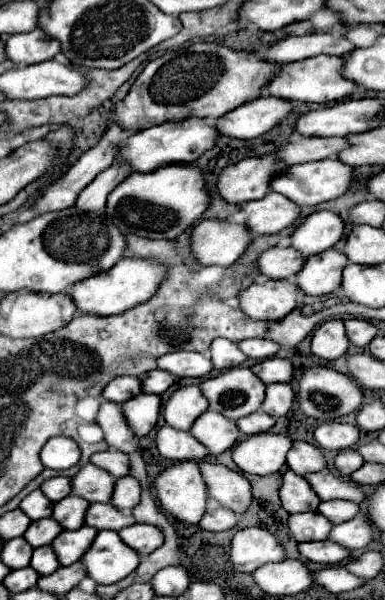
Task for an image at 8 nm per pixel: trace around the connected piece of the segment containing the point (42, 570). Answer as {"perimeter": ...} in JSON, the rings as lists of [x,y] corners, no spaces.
{"perimeter":[[[39,547],[33,551],[33,559],[31,559],[31,567],[35,571],[39,571],[39,575],[49,575],[49,573],[55,573],[61,565],[55,557],[55,551],[53,547]]]}

